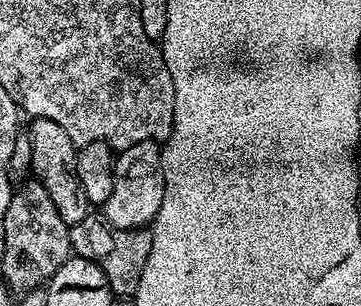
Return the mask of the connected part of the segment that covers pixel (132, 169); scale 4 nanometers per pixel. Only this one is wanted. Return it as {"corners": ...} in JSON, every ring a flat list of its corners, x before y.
{"corners":[[153,140,138,142,136,146,121,149,114,158,112,195,104,205,104,215,113,228,145,228,153,225,156,214,164,202,164,170,162,169,162,149]]}

